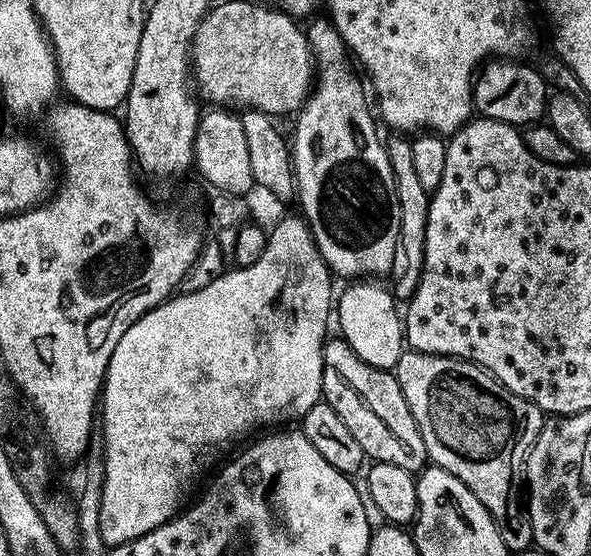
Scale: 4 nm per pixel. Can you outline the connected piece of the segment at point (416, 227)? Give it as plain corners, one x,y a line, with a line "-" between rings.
394,135
387,140
388,154
391,167
394,168
396,186
399,193
399,206
402,207
402,223
399,229
399,241
395,247
394,263
392,264
392,277
395,278
392,287
395,296
402,301
412,297
421,279
425,259
425,233
429,217
430,193
424,190
417,178
412,160
412,142
404,135

